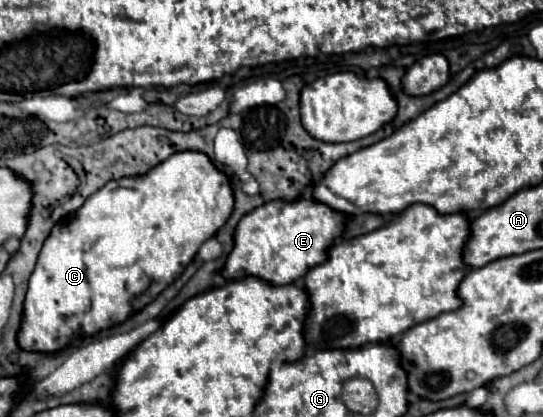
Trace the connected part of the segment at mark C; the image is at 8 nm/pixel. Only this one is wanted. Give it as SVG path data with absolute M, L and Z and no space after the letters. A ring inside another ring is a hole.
M194 150L172 154L146 176L110 180L74 216L56 224L44 242L28 282L24 322L18 332L20 346L24 350L54 352L68 346L74 338L92 336L98 330L126 320L184 272L198 248L226 224L232 210L234 192L230 178L214 166L208 154Z

